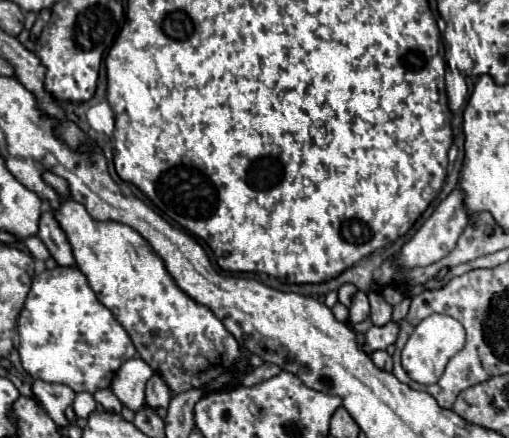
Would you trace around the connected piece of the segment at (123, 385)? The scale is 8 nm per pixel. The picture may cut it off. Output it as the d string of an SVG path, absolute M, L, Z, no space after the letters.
M130 358L118 368L118 374L114 374L112 392L126 408L140 412L146 406L144 386L152 374L154 370L142 358Z

